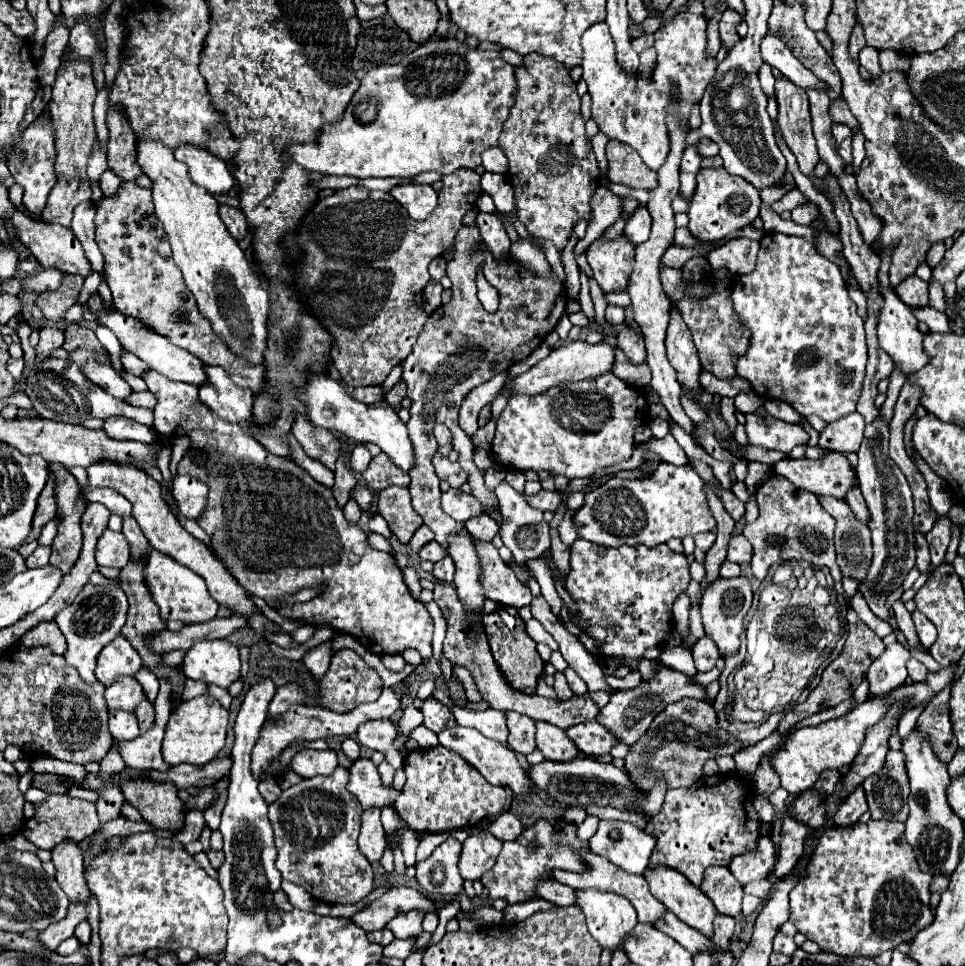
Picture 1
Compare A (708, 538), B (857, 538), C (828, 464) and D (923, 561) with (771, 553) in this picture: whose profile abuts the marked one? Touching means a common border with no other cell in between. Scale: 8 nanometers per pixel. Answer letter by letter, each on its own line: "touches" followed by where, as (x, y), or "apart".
A: apart
B: touches (833, 535)
C: touches (796, 485)
D: apart

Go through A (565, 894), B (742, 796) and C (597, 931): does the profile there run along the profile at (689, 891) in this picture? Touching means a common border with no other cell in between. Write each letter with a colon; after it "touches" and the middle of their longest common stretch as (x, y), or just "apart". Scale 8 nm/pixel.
A: apart
B: touches (676, 871)
C: apart

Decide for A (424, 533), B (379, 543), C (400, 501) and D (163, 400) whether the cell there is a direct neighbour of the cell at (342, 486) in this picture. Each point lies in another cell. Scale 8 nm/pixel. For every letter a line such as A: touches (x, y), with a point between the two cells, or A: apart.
A: apart
B: apart
C: apart
D: touches (336, 498)

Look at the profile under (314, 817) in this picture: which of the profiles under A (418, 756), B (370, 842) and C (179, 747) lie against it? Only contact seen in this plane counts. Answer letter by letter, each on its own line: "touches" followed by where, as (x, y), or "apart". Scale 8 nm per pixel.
A: apart
B: touches (357, 839)
C: apart

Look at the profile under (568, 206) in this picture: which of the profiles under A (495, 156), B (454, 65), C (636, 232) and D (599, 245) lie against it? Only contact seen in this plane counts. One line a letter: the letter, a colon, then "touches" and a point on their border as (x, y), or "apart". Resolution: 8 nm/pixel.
A: touches (505, 156)
B: touches (510, 106)
C: apart
D: apart

